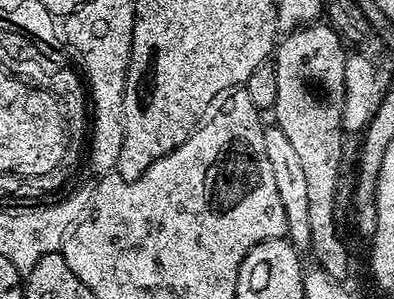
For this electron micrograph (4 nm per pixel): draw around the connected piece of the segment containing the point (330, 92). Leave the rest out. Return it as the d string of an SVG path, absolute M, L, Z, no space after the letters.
M317 21L303 29L297 30L295 33L289 34L287 37L279 40L278 46L274 51L274 66L276 68L276 76L278 77L278 101L274 108L275 126L280 127L285 133L287 140L290 141L291 147L294 148L296 155L299 156L300 164L302 164L303 172L306 173L307 180L307 200L310 209L310 254L316 258L315 266L324 270L326 273L335 277L343 277L348 271L348 251L344 248L344 243L340 240L340 235L336 232L336 186L340 183L340 162L344 159L344 138L346 132L344 130L344 122L342 121L342 109L344 108L344 82L346 81L346 44L340 38L340 35L327 22Z

